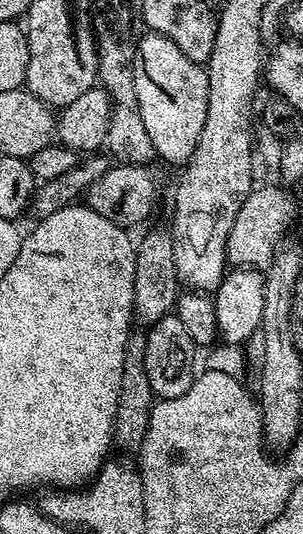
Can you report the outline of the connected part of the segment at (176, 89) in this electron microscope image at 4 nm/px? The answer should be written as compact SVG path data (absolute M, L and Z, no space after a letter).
M149 31L137 38L133 70L139 115L143 115L157 157L176 167L184 166L199 143L199 135L203 135L203 123L207 123L209 74L206 66L187 59L163 34Z

